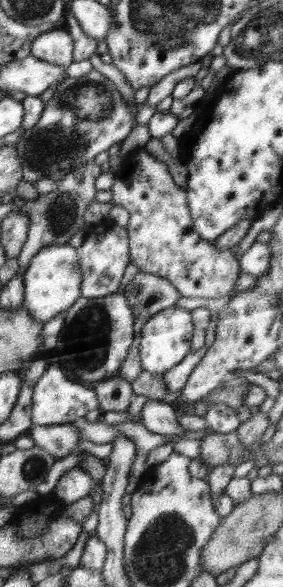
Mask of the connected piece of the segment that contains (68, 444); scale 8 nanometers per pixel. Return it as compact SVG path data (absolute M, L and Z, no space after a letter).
M73 423L46 426L31 424L27 435L33 440L35 446L49 451L57 461L76 452L80 441L79 430L73 425Z

